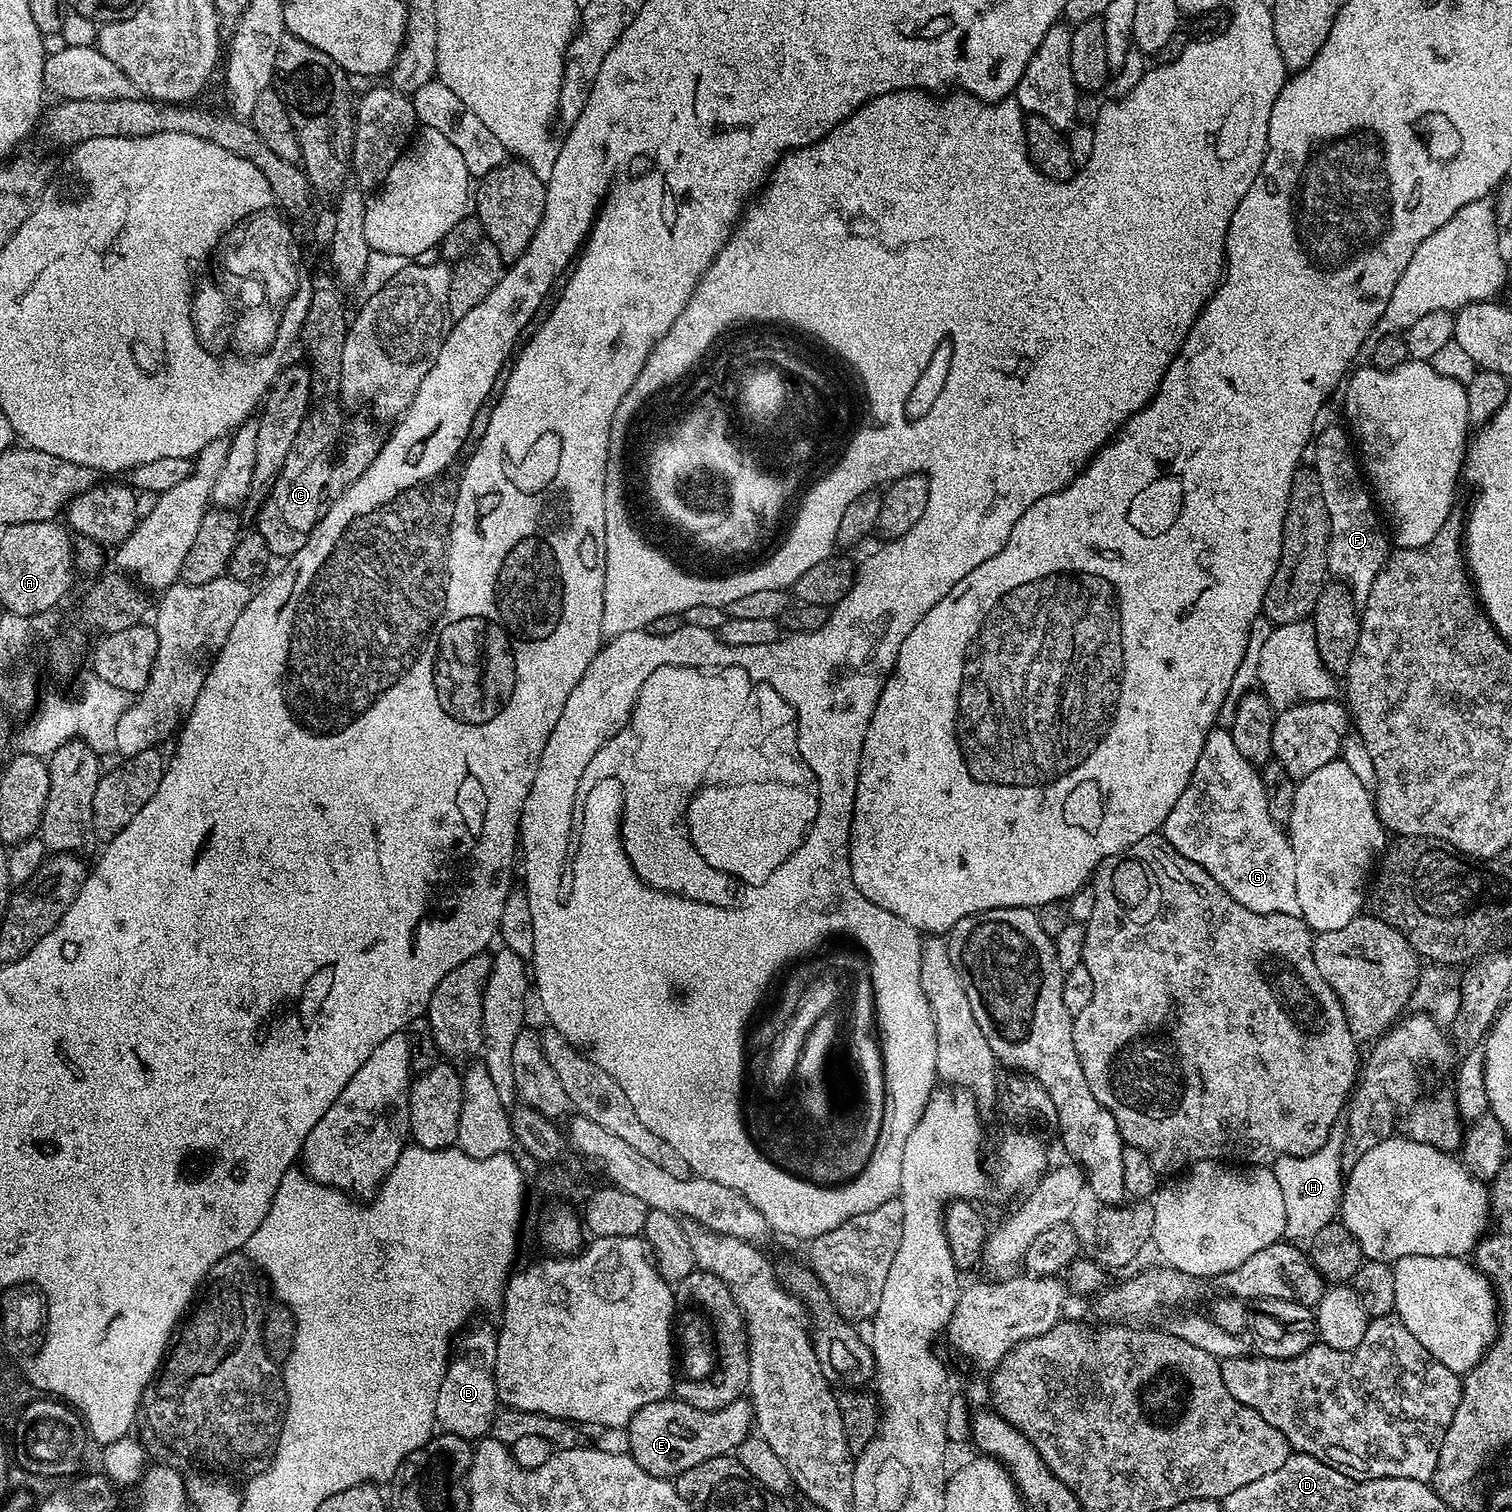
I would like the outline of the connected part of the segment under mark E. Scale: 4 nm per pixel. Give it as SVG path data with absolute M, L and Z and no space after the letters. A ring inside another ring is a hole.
M669 1398L642 1406L628 1423L630 1450L628 1455L646 1474L665 1478L681 1476L690 1466L735 1453L738 1445L753 1431L754 1413L747 1399L741 1398L722 1406L717 1412L698 1410L685 1400Z

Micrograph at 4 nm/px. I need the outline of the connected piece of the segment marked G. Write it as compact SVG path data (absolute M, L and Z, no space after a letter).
M1217 726L1206 738L1198 766L1182 798L1174 802L1162 835L1242 906L1262 914L1300 916L1296 849L1289 833L1270 818L1260 768L1242 758L1229 729Z

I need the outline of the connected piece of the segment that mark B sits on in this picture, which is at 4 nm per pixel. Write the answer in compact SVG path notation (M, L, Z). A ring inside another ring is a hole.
M475 1324L465 1327L462 1335L455 1341L454 1351L442 1378L442 1386L438 1386L436 1399L437 1425L445 1432L458 1434L458 1438L473 1442L491 1433L492 1420L498 1411L494 1375L497 1329L493 1325L491 1328L488 1324Z

